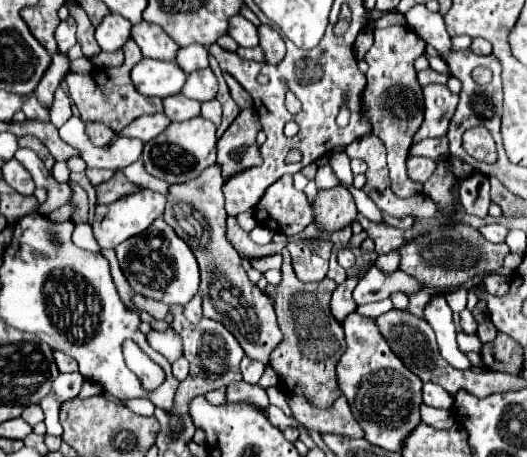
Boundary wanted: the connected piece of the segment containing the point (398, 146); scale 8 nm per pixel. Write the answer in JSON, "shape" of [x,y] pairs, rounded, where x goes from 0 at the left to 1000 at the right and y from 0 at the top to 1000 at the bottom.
{"shape":[[[736,57],[725,66],[710,66],[710,94],[694,118],[698,136],[698,184],[687,201],[687,258],[706,276],[706,293],[713,293],[732,328],[736,328],[736,368],[744,420],[759,433],[774,433],[782,425],[801,420],[801,403],[778,398],[770,385],[770,341],[782,315],[782,298],[801,271],[805,258],[805,223],[801,193],[789,175],[786,131],[805,118],[808,92],[778,61],[778,57]]]}

